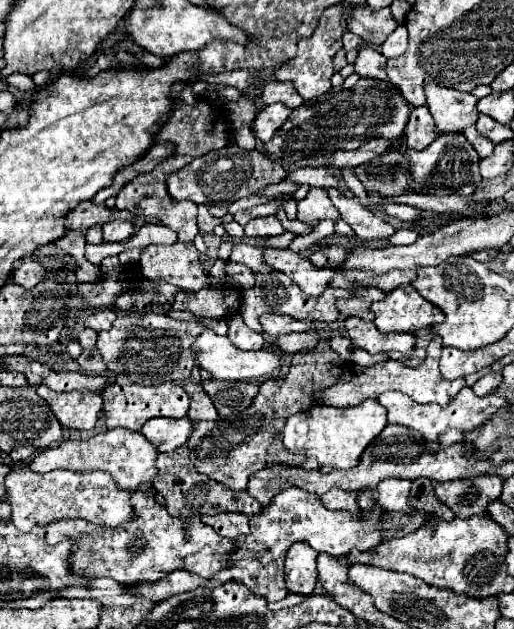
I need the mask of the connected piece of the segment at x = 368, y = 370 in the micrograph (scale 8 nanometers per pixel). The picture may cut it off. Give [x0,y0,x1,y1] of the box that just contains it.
[314,335,466,407]

